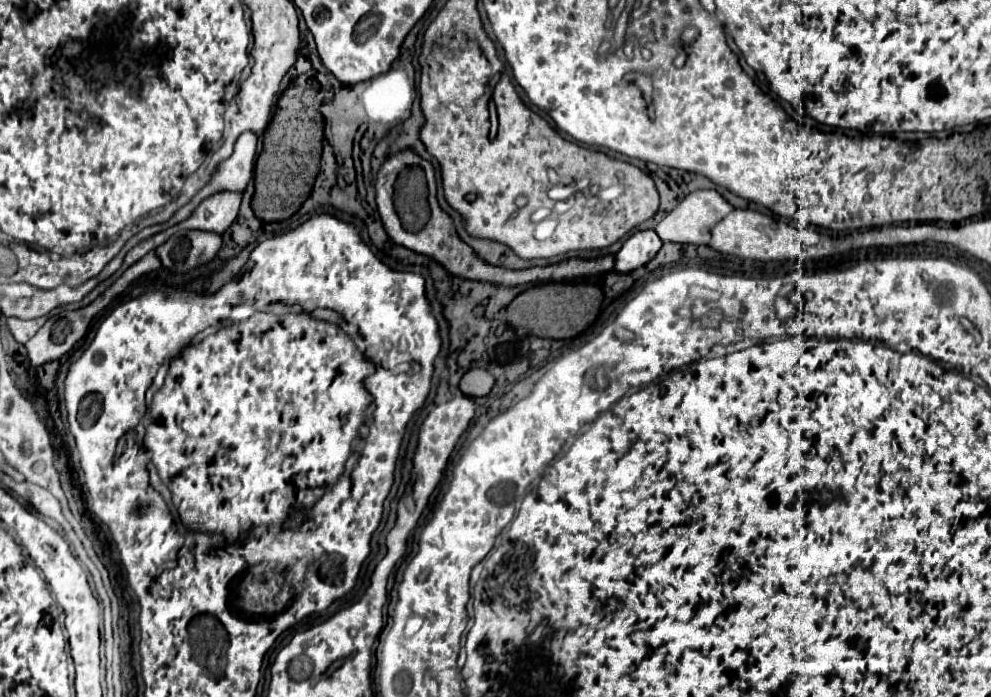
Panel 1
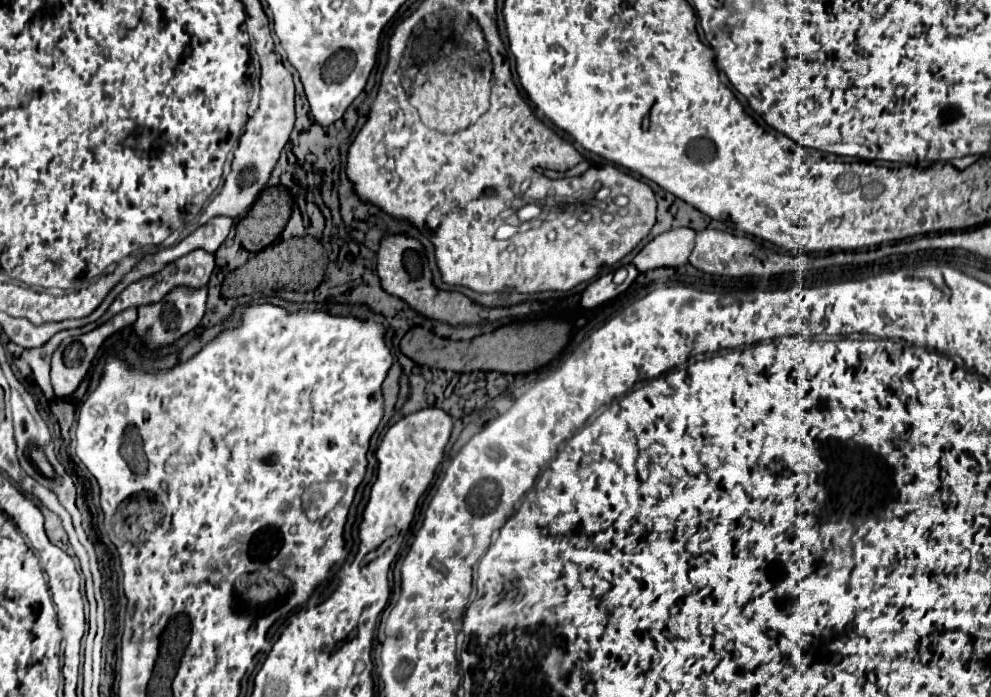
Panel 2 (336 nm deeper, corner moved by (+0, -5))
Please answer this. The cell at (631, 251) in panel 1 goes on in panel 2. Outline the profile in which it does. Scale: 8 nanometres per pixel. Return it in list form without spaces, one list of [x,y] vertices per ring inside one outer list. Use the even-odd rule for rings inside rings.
[[[630,264],[626,270],[628,270],[628,278],[626,278],[620,286],[616,286],[616,284],[612,282],[612,274],[600,276],[598,280],[590,282],[588,288],[582,292],[580,306],[586,308],[586,310],[592,310],[592,308],[596,308],[596,306],[600,306],[600,304],[604,304],[604,302],[616,298],[618,294],[622,294],[622,292],[632,284],[632,280],[638,276],[638,272],[636,272],[636,268],[634,268],[632,264]]]

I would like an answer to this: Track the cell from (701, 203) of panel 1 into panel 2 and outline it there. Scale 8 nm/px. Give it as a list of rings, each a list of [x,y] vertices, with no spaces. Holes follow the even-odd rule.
[[[676,228],[660,234],[648,242],[634,258],[638,272],[662,268],[662,266],[682,266],[688,262],[688,256],[694,248],[696,232],[690,228]]]

